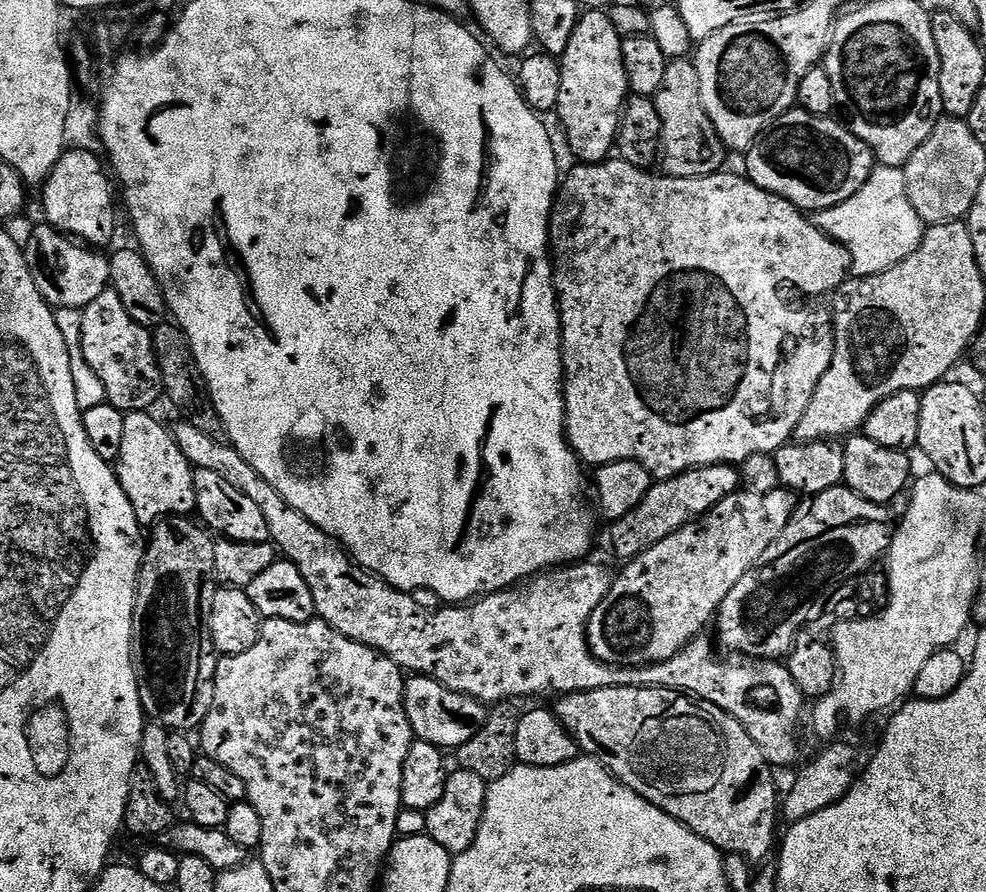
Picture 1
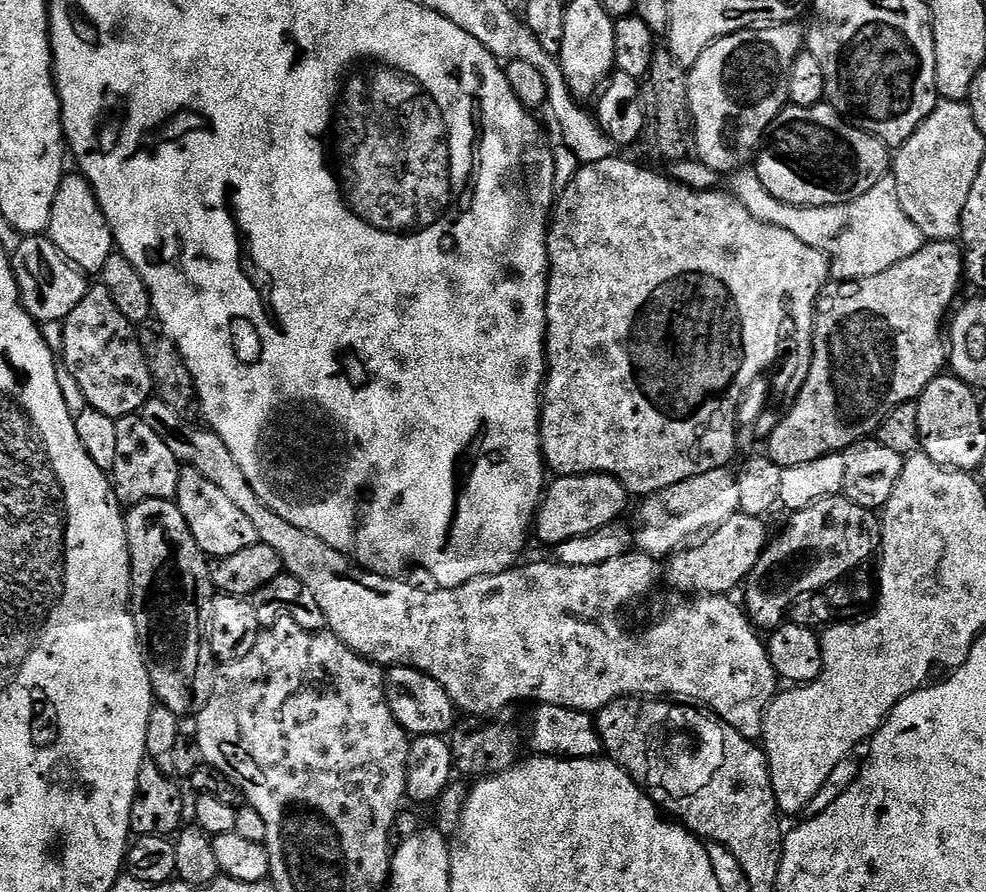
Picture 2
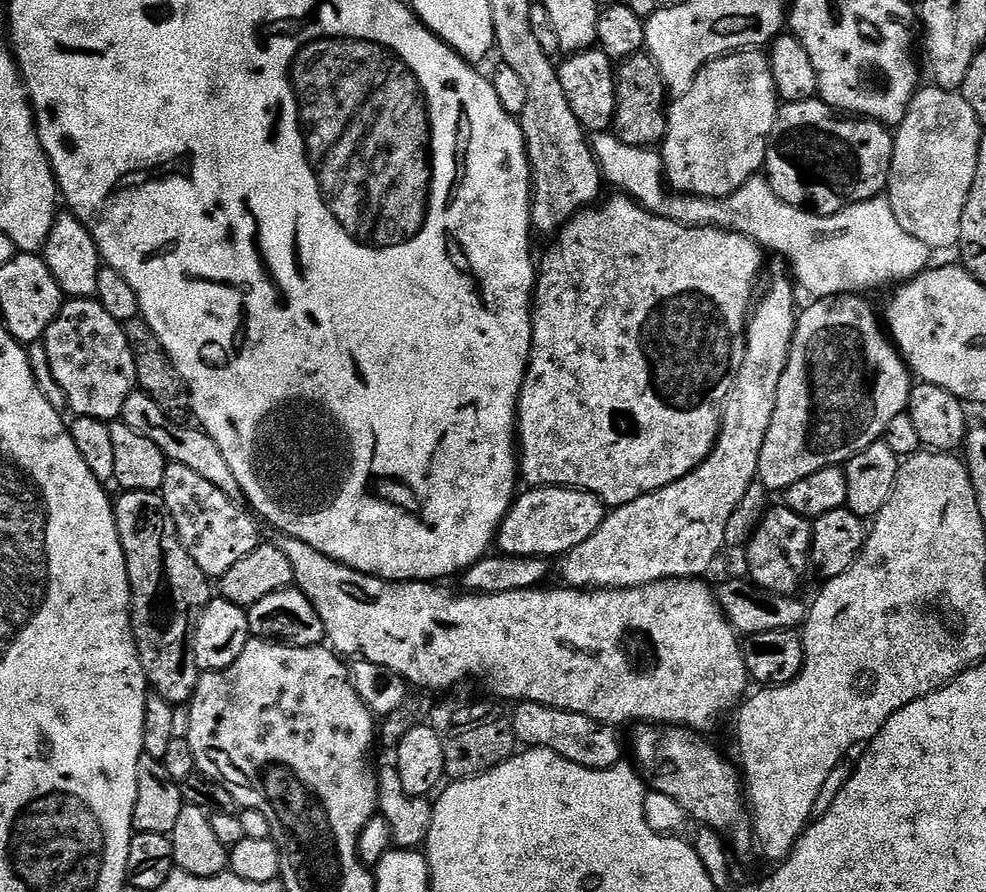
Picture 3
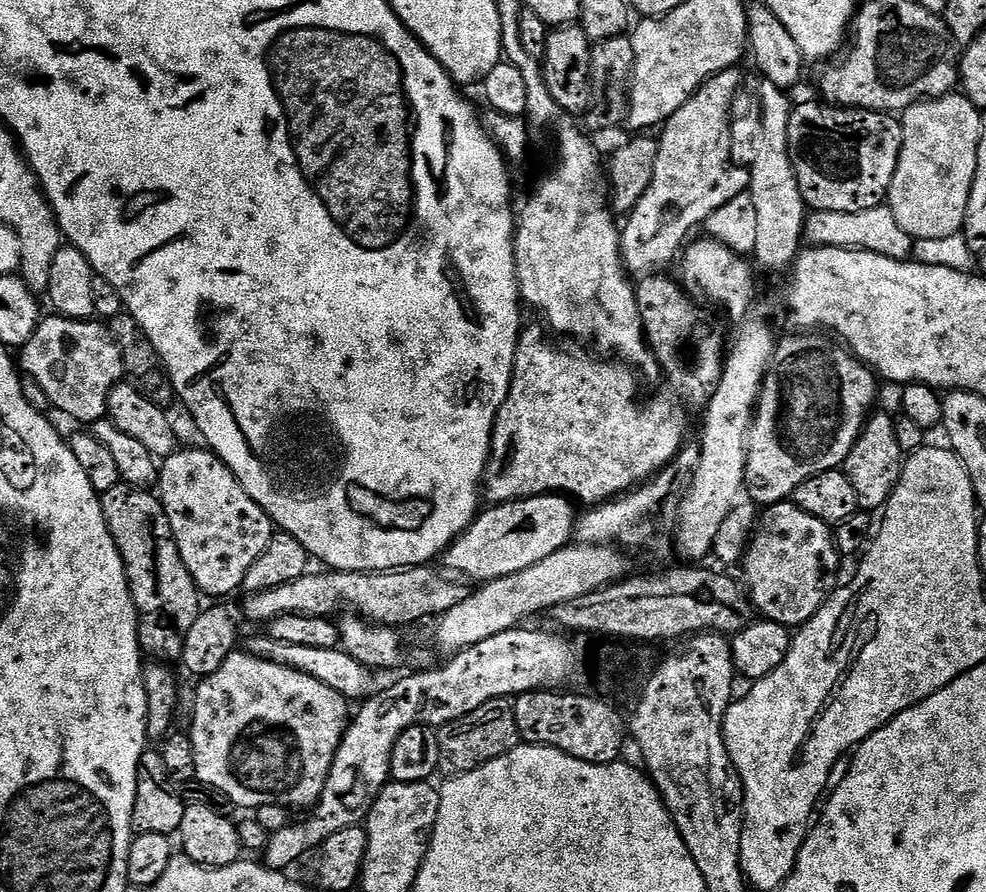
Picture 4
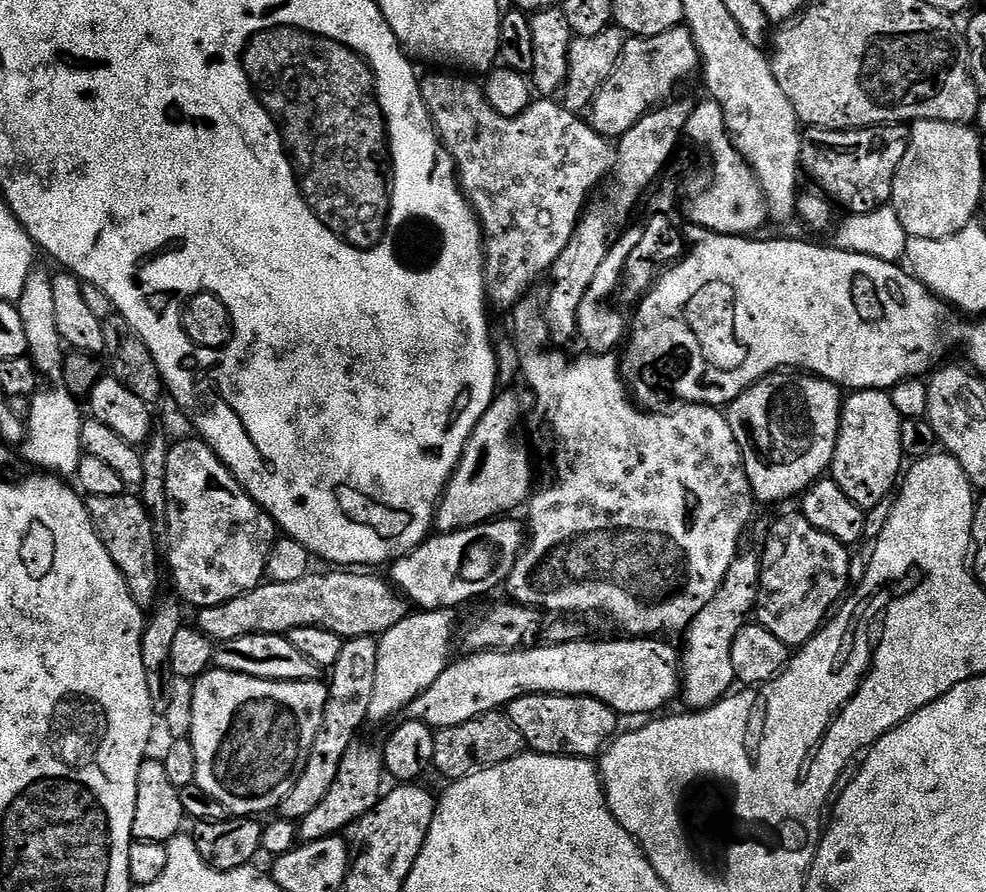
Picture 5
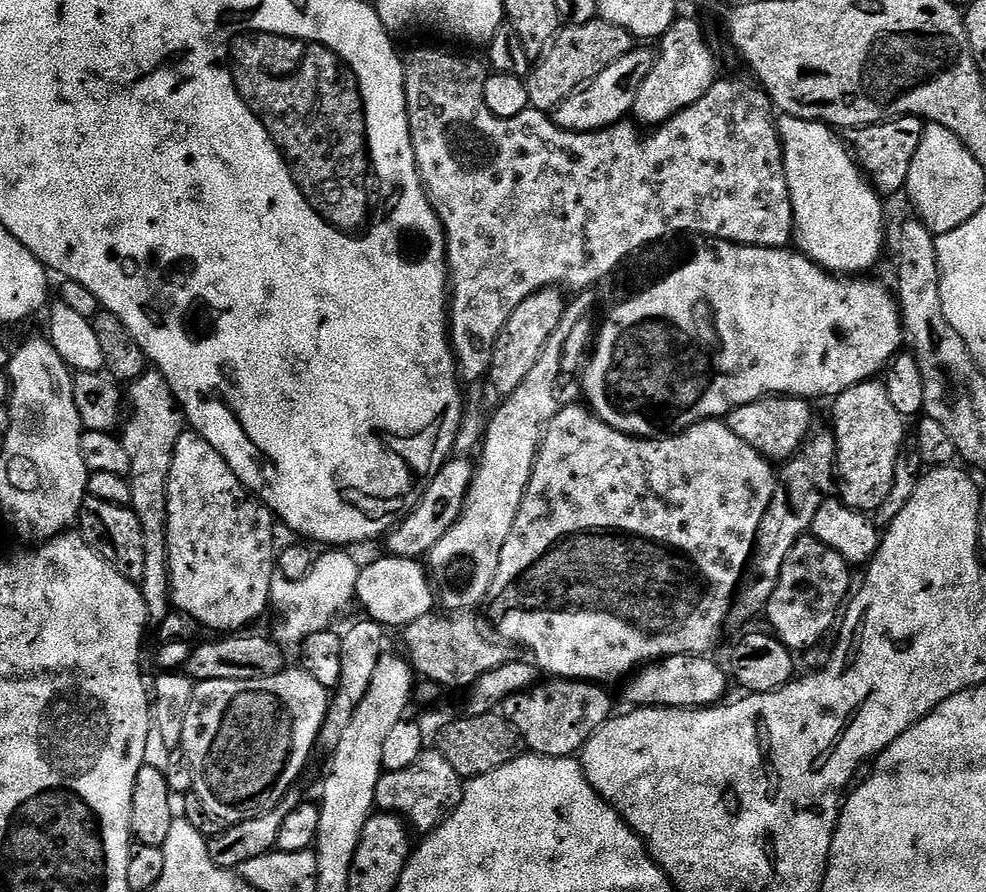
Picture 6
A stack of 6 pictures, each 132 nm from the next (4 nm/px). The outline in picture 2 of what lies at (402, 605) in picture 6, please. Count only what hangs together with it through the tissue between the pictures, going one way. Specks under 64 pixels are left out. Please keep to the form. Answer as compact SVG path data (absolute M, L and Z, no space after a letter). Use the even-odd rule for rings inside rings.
M562 476L549 483L534 521L534 534L539 540L555 546L570 538L590 534L621 519L630 494L612 476Z

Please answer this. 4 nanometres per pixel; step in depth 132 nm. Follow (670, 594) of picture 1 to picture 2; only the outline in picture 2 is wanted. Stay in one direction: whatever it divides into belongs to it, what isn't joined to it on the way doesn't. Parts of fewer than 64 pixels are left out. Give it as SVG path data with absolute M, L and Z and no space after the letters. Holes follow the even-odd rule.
M737 514L722 522L699 542L673 552L666 560L669 582L678 591L684 592L680 594L722 596L731 593L731 588L739 589L760 561L769 543L770 532L764 529L763 523L765 521L761 517Z

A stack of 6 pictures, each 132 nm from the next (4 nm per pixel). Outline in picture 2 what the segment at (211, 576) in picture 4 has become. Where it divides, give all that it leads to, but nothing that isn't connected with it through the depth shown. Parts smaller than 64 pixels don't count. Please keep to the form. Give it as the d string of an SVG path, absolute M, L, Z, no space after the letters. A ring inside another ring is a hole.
M181 467L174 499L182 510L182 518L186 518L186 526L190 526L190 534L194 534L194 542L198 542L205 556L219 558L238 554L238 550L246 550L246 546L260 543L254 522L250 522L250 518L238 510L236 503L224 491L218 490L218 486L214 486L214 482L202 478L198 470Z

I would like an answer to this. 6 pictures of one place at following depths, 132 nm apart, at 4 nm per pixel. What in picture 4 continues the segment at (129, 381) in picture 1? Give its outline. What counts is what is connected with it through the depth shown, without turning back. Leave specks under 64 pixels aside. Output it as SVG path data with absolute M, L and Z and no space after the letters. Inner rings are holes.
M48 314L41 319L34 330L30 342L26 342L18 352L18 367L25 377L42 388L46 398L50 398L53 409L65 412L72 420L81 420L81 425L91 426L95 420L105 419L108 410L108 395L124 380L122 354L114 342L111 332L103 323L91 320L71 320L65 316Z

